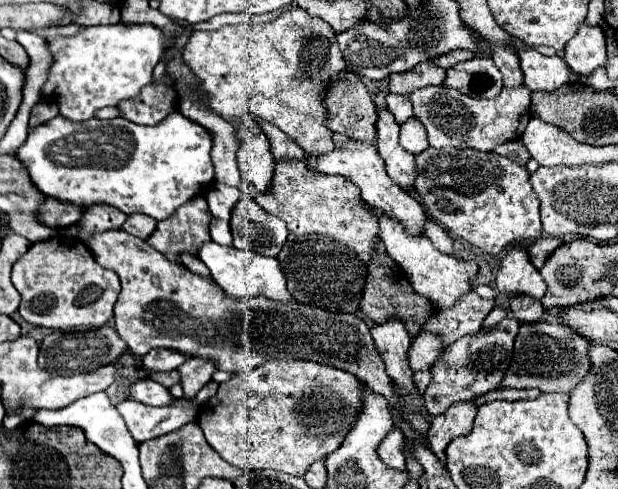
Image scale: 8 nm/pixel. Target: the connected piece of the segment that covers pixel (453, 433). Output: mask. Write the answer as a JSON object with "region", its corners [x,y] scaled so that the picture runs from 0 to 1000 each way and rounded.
{"region":[[[767,818],[741,822],[738,830],[728,830],[718,847],[709,847],[709,855],[699,859],[693,879],[693,904],[696,920],[718,945],[718,920],[728,900],[751,892],[764,879],[764,863],[770,851],[770,826]]]}

